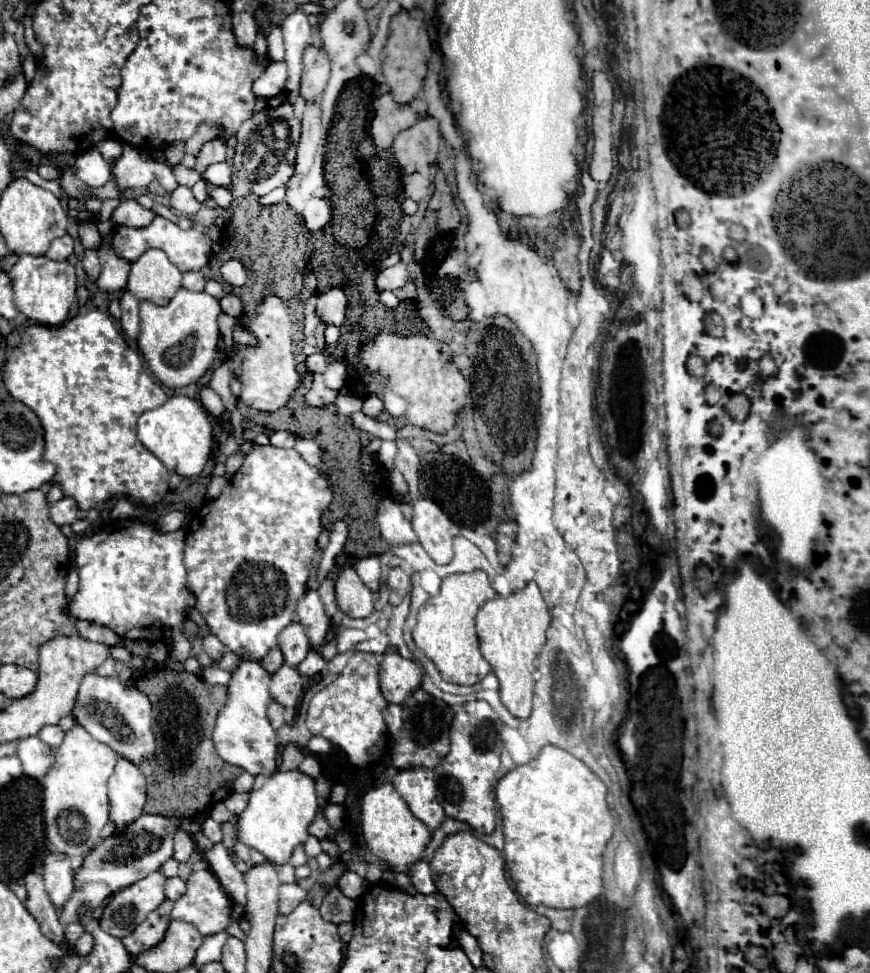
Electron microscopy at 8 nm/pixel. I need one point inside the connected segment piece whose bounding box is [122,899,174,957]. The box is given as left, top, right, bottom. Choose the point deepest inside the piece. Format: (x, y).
(151, 931)

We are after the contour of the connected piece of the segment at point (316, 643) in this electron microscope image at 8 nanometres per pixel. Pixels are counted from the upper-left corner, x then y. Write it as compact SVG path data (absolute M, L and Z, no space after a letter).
M308 589L298 601L298 617L306 627L306 635L312 643L312 649L320 649L326 643L326 635L330 631L330 621L324 613L324 605L320 601L318 591Z

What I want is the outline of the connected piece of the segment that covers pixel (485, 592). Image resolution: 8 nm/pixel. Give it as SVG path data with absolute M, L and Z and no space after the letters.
M472 571L446 577L442 581L440 593L430 597L422 605L418 613L418 623L412 631L414 643L432 663L436 663L440 675L446 681L458 685L476 685L492 671L490 663L480 653L474 617L478 613L478 607L494 595L496 591L492 589L488 575L484 571Z

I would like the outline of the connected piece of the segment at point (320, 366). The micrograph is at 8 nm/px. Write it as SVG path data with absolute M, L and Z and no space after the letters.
M314 353L306 357L306 365L312 373L324 373L328 367L328 357L324 353Z

